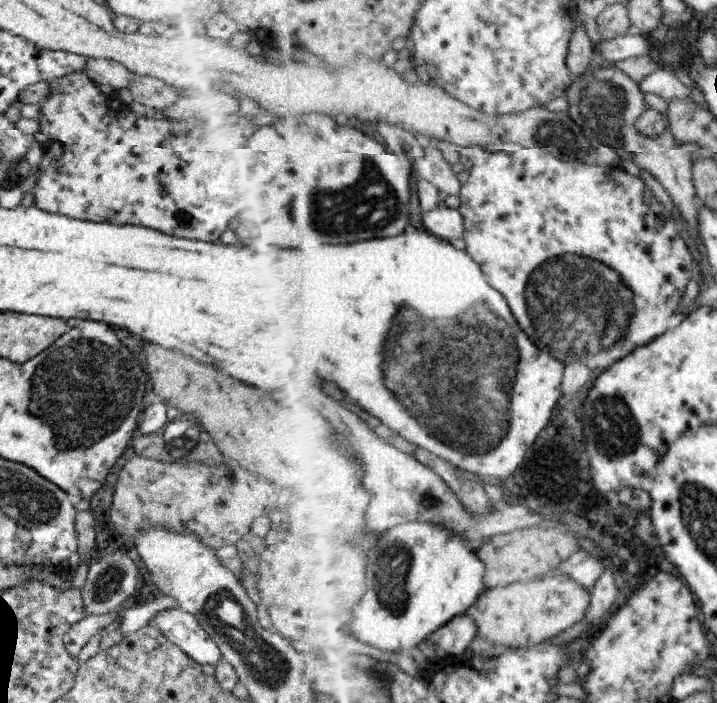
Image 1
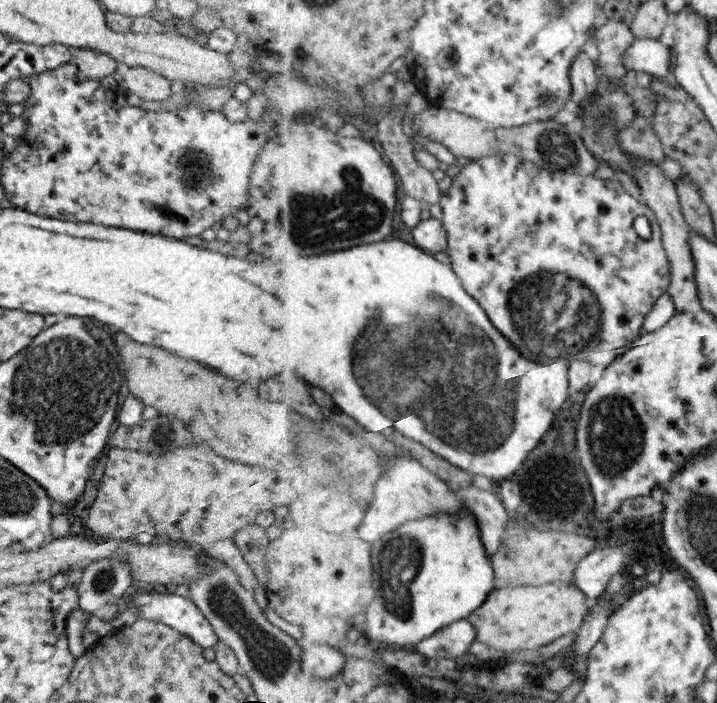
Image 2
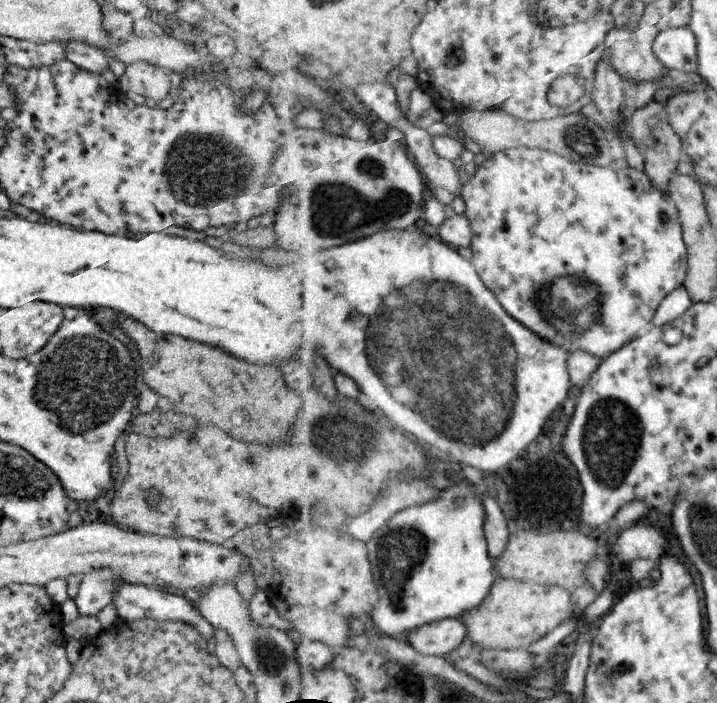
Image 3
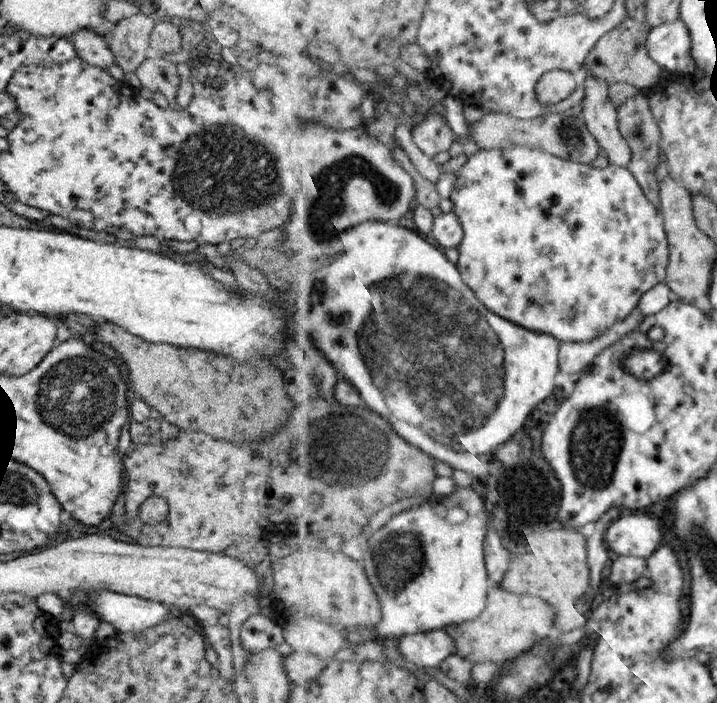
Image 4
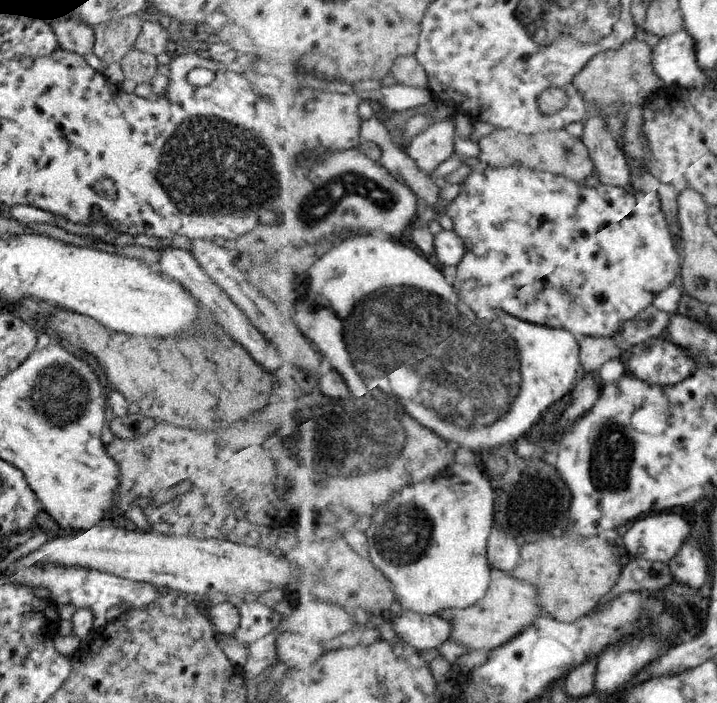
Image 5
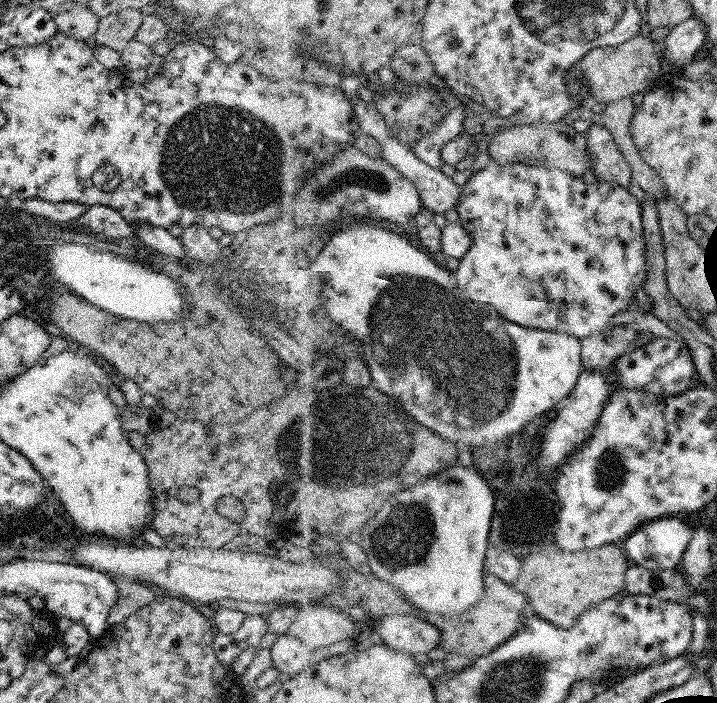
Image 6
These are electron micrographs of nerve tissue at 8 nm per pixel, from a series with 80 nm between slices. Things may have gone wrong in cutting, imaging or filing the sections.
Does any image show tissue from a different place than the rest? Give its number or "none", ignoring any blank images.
none

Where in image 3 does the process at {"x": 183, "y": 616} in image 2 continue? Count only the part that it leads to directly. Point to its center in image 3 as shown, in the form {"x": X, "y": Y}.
{"x": 132, "y": 601}

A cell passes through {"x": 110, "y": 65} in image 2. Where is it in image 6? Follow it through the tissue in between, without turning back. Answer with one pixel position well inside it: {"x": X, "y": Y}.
{"x": 74, "y": 20}

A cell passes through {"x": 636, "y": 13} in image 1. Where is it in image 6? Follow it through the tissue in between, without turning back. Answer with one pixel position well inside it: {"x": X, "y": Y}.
{"x": 669, "y": 5}

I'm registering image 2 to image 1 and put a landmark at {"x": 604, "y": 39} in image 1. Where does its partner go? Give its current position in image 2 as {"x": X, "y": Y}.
{"x": 603, "y": 49}

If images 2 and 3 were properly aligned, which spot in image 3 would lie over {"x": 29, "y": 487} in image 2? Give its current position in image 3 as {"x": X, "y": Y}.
{"x": 49, "y": 479}

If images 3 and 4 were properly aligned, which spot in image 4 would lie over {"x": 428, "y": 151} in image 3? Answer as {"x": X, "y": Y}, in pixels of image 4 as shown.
{"x": 413, "y": 147}

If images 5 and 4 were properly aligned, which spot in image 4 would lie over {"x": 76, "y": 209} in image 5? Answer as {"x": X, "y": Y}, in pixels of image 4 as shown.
{"x": 92, "y": 212}

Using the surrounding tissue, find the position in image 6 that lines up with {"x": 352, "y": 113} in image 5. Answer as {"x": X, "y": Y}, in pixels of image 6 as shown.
{"x": 352, "y": 105}

